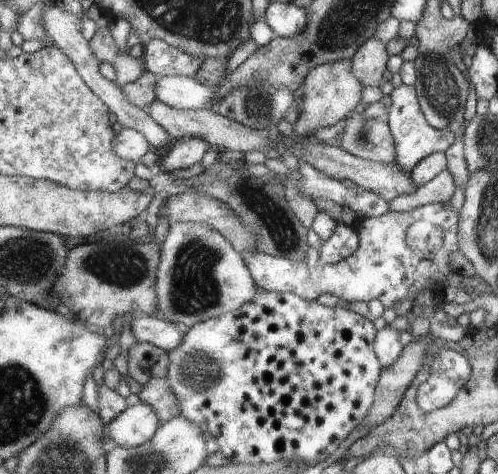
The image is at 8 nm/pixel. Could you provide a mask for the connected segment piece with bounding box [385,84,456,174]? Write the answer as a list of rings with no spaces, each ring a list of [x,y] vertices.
[[[401,85],[395,87],[390,94],[392,105],[386,112],[386,118],[396,142],[397,160],[396,163],[409,172],[414,170],[417,164],[422,163],[428,156],[436,152],[446,152],[455,144],[453,131],[437,129],[427,120],[423,112],[418,92],[415,85]]]

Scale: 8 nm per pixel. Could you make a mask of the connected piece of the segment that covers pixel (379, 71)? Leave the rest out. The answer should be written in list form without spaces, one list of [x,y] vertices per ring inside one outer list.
[[[368,39],[353,55],[351,66],[355,76],[365,87],[379,87],[383,81],[383,74],[387,70],[387,60],[390,53],[382,40]]]

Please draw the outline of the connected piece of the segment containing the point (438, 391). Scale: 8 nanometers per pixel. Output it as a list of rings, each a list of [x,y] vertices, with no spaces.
[[[444,347],[432,355],[429,367],[428,378],[418,387],[418,406],[424,414],[434,414],[451,404],[474,371],[465,355]]]

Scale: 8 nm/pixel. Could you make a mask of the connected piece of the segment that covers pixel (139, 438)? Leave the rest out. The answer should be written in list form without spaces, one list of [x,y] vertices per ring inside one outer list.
[[[140,402],[125,408],[107,426],[109,438],[115,446],[131,449],[147,444],[160,424],[158,412],[150,404]]]

